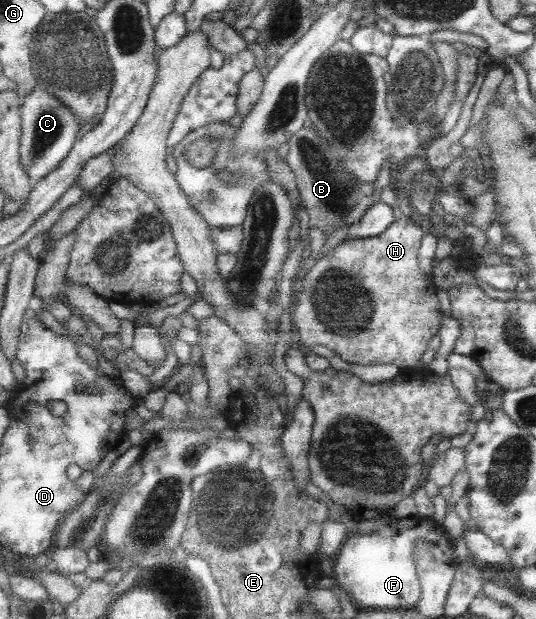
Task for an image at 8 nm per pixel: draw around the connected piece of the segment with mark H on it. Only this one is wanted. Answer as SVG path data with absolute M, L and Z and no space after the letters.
M401 215L376 237L343 240L316 260L302 276L300 291L293 297L290 315L295 343L307 348L322 345L352 364L391 363L399 369L416 365L430 337L437 334L443 316L438 309L436 287L418 269L418 248L424 234L424 227Z

